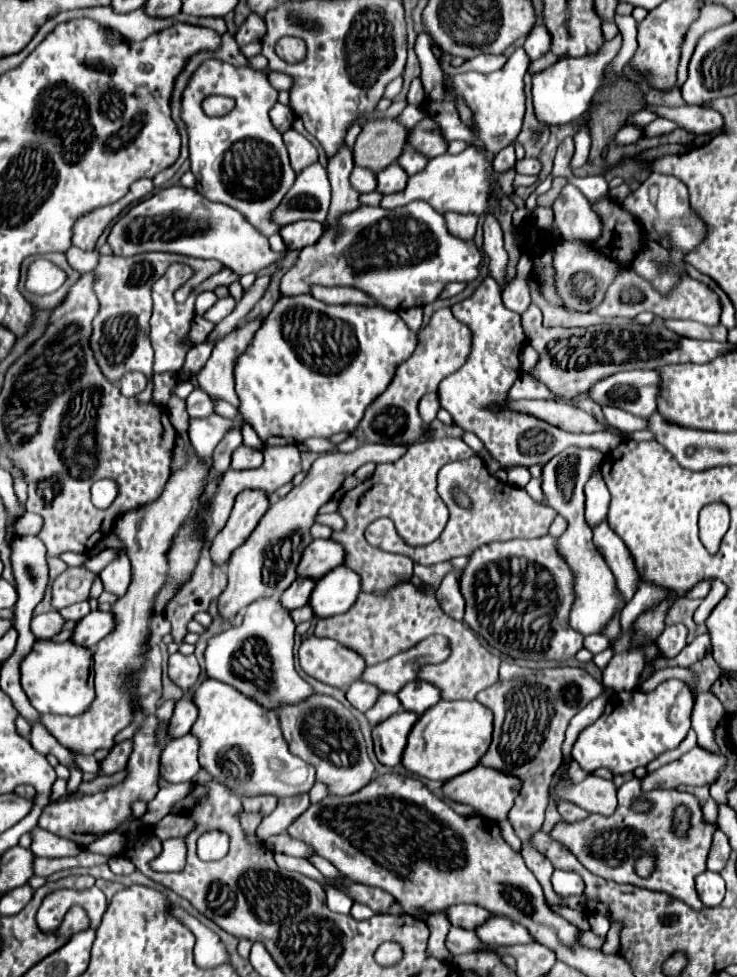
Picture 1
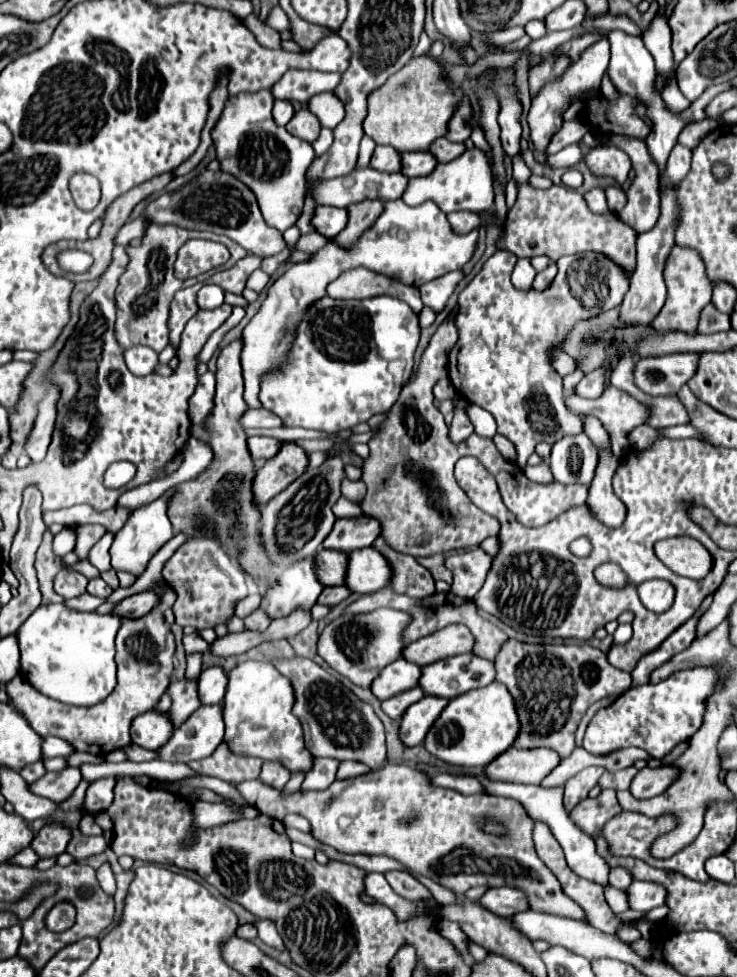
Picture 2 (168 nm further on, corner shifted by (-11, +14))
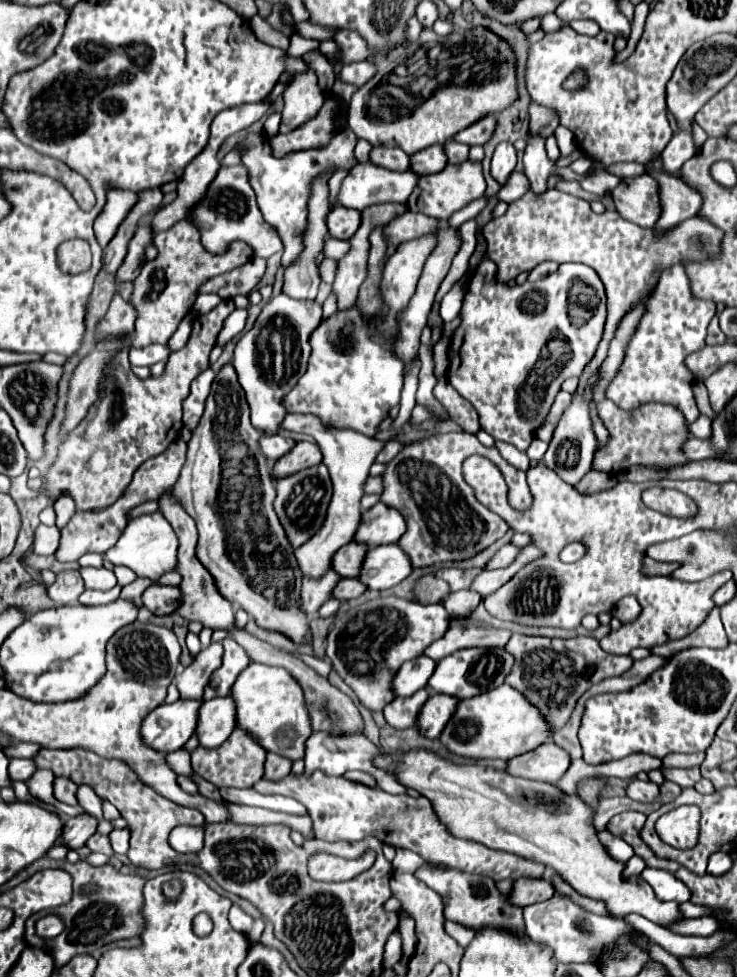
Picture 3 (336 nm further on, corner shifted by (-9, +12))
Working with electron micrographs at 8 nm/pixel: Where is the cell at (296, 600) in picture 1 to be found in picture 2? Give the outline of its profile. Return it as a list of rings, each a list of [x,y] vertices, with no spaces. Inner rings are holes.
[[[320,550],[316,552],[316,574],[324,586],[344,584],[348,568],[348,554],[338,550]]]

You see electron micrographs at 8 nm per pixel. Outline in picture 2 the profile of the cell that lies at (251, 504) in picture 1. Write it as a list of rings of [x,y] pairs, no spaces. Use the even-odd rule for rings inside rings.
[[[284,442],[282,450],[256,472],[254,482],[256,504],[266,504],[270,498],[280,494],[290,482],[302,476],[306,468],[308,468],[306,450],[296,446],[294,442]]]

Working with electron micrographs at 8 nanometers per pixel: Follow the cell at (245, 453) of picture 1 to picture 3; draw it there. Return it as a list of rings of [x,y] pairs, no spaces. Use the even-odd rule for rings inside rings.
[[[280,434],[274,436],[264,436],[260,438],[260,450],[268,460],[278,460],[280,456],[284,456],[286,452],[290,452],[294,448],[294,440],[292,438],[284,438]]]

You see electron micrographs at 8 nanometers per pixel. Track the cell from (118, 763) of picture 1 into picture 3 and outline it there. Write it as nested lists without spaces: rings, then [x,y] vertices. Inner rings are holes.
[[[202,700],[160,704],[142,720],[142,742],[156,752],[174,752],[194,734],[196,712]]]

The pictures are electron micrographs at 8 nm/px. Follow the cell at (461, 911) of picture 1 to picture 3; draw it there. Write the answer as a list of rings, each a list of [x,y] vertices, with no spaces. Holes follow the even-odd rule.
[[[518,878],[512,884],[512,890],[508,894],[508,902],[526,908],[530,904],[542,902],[554,894],[554,888],[548,880],[530,880],[530,878]]]

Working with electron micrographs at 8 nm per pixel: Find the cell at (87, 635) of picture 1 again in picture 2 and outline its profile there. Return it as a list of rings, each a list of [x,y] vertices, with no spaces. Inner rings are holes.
[[[146,590],[146,592],[134,594],[132,598],[126,598],[124,602],[118,602],[118,606],[114,608],[114,614],[120,614],[122,618],[140,618],[158,604],[160,604],[160,594],[156,590]]]

